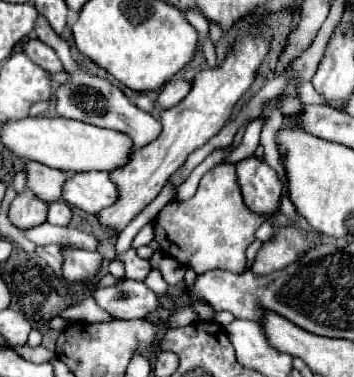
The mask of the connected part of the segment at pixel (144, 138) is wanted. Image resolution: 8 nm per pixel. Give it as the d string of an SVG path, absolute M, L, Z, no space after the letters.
M38 16L36 20L36 26L34 26L34 34L44 42L48 44L50 48L54 48L54 52L58 54L62 66L64 66L64 72L70 76L68 82L60 84L54 94L52 94L52 100L54 100L54 108L56 108L56 114L62 116L62 118L70 118L70 120L80 120L80 122L88 122L88 124L94 124L94 126L100 126L100 128L110 128L110 130L118 130L118 132L124 132L128 134L132 140L134 140L134 146L136 148L144 148L148 146L152 140L158 138L160 134L160 122L158 118L154 118L152 114L140 110L134 102L130 102L126 98L126 94L116 86L112 84L110 80L106 78L100 78L100 76L94 76L94 74L88 74L86 70L82 70L72 54L70 54L70 46L68 42L58 36L48 20L44 16Z

